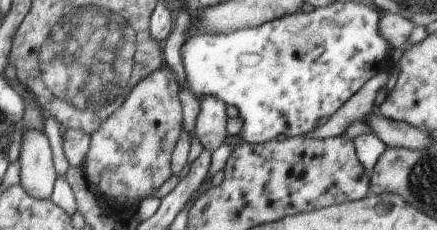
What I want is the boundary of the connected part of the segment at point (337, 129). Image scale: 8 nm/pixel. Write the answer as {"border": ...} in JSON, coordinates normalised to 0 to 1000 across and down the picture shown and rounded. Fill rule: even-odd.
{"border":[[[870,309],[858,322],[815,409],[773,465],[746,539],[723,552],[707,587],[698,583],[698,596],[748,604],[789,587],[796,543],[817,522],[828,526],[842,491],[851,491],[860,409],[886,361],[892,317]]]}

